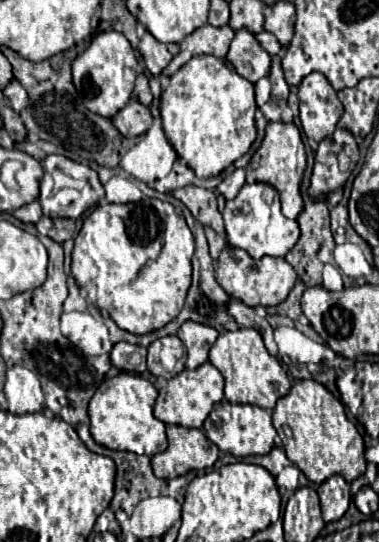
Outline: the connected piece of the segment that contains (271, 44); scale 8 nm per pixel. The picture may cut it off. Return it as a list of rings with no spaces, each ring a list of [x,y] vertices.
[[[259,32],[259,34],[255,34],[255,38],[257,38],[257,42],[261,44],[261,48],[265,50],[265,52],[269,52],[271,56],[275,56],[275,54],[279,54],[279,50],[281,50],[281,44],[277,42],[277,38],[273,36],[273,34],[269,34],[269,32]]]

